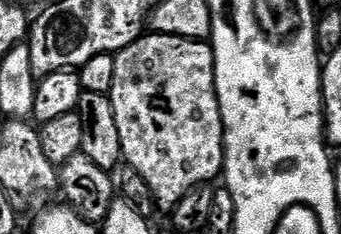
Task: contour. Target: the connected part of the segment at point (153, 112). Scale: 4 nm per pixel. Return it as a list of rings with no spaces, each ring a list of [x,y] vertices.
[[[145,34],[139,40],[135,40],[130,46],[126,46],[121,52],[115,53],[112,64],[112,89],[110,95],[114,106],[114,118],[118,122],[118,134],[122,137],[123,159],[144,179],[146,187],[152,191],[156,204],[165,210],[171,210],[182,202],[182,198],[190,190],[194,190],[200,184],[212,184],[224,171],[224,123],[218,106],[218,94],[214,82],[214,54],[211,43],[203,40],[188,40],[186,37],[164,36],[157,34]]]

